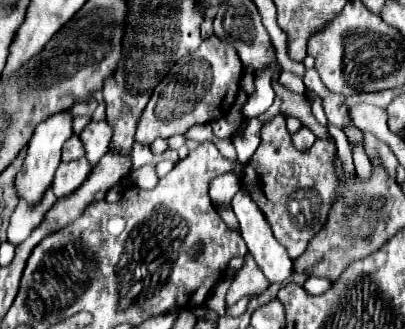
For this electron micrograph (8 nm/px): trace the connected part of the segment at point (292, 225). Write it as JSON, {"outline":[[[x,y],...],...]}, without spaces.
{"outline":[[[278,115],[262,127],[262,143],[252,161],[244,167],[242,187],[250,191],[252,199],[266,215],[274,237],[288,249],[292,259],[300,257],[306,251],[312,235],[322,231],[324,221],[328,221],[332,205],[336,203],[338,173],[334,161],[336,141],[332,137],[316,139],[308,151],[298,151],[292,147],[286,119]]]}

